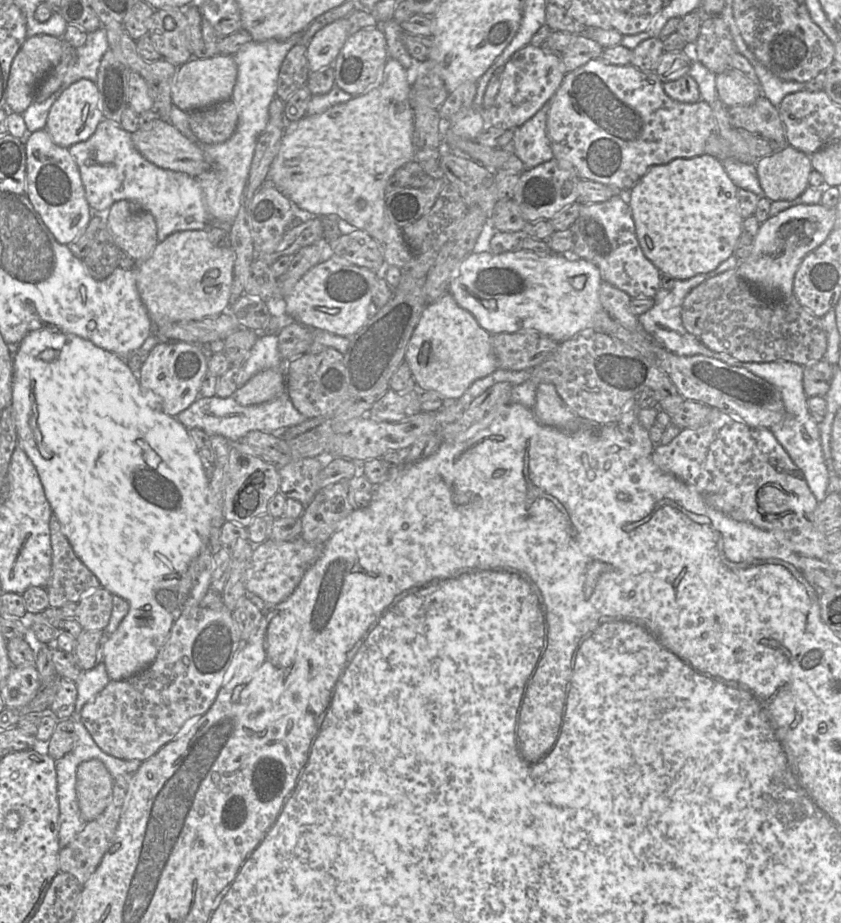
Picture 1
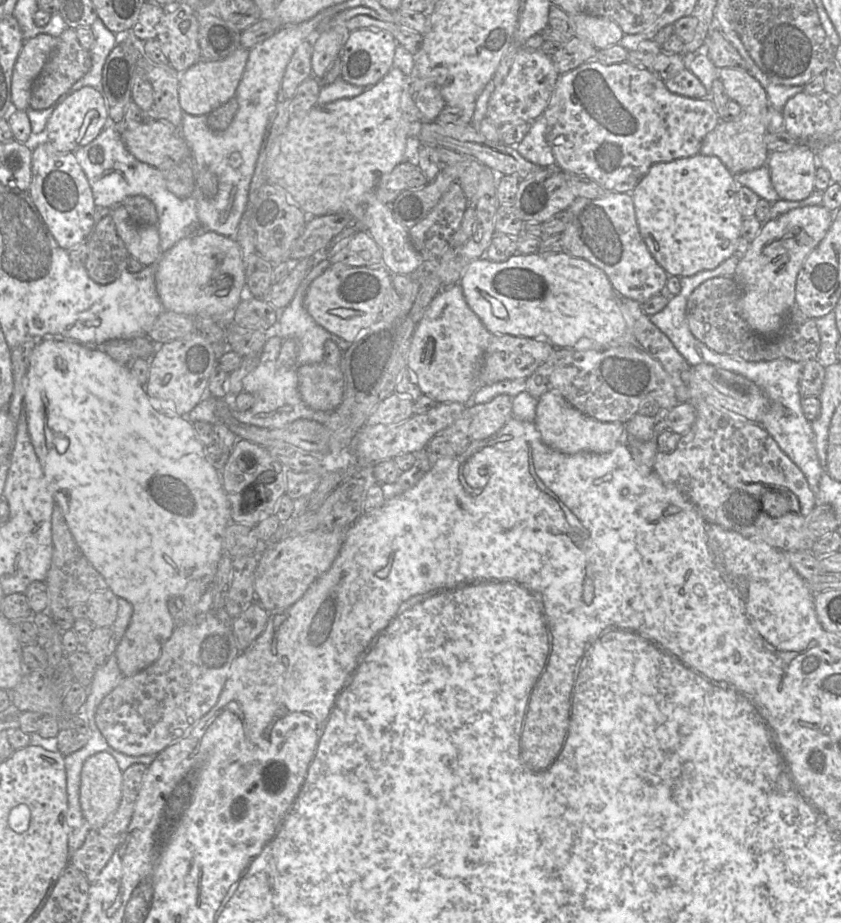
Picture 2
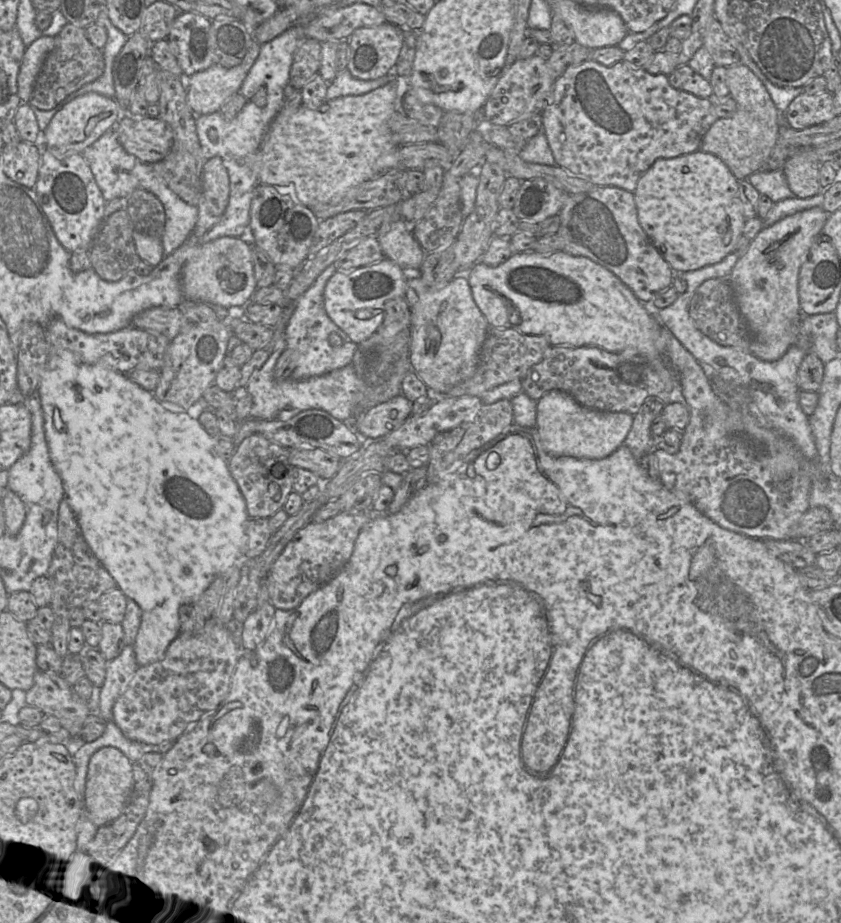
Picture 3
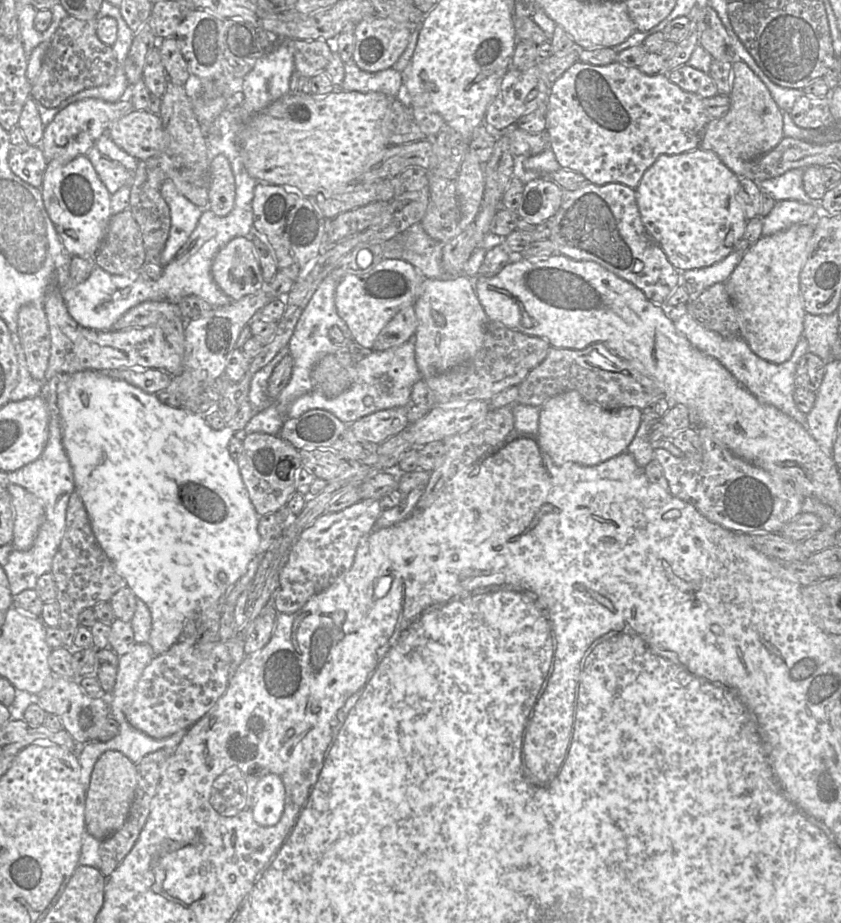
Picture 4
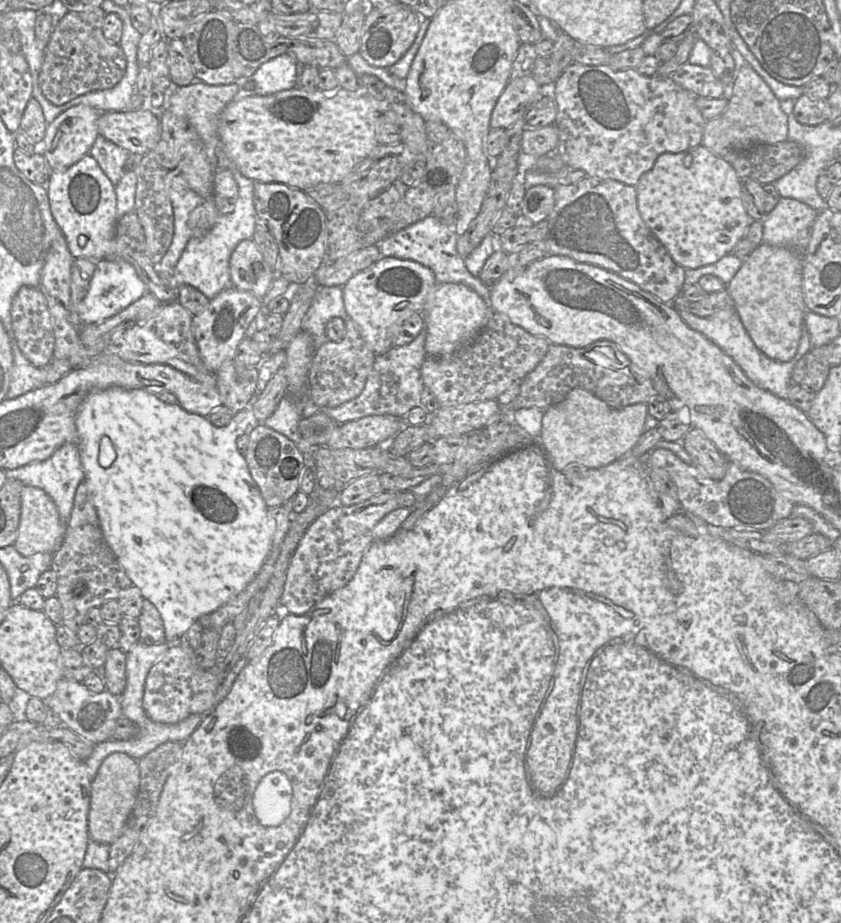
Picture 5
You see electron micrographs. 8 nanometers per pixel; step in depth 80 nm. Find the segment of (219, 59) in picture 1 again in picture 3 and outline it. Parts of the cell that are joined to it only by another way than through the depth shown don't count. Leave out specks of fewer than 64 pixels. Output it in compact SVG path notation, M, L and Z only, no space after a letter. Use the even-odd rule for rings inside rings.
M253 43L242 62L225 68L212 65L206 70L189 76L186 81L186 99L189 108L196 115L219 111L222 105L235 93L257 59L261 44Z

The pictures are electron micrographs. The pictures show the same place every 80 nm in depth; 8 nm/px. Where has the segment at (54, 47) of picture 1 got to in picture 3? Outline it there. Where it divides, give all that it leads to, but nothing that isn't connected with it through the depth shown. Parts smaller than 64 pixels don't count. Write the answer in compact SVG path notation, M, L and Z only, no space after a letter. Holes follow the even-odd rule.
M42 36L26 47L17 77L18 95L22 103L29 102L36 78L54 46L55 37Z

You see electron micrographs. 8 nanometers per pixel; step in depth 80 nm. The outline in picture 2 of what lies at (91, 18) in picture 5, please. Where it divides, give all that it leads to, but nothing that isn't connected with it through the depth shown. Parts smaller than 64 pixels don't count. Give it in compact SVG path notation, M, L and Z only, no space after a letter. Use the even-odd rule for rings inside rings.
M68 27L60 35L57 48L51 54L49 60L34 82L30 106L35 110L43 110L52 106L60 96L65 94L80 80L91 68L91 56L89 50L84 49L78 39L74 28Z

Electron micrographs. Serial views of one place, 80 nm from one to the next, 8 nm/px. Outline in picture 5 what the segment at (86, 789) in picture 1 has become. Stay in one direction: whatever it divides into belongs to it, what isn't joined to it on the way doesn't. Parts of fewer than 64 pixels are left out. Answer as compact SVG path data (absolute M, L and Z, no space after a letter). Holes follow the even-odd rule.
M114 752L102 762L92 780L88 812L90 839L112 844L122 833L134 808L140 784L138 760L123 752Z

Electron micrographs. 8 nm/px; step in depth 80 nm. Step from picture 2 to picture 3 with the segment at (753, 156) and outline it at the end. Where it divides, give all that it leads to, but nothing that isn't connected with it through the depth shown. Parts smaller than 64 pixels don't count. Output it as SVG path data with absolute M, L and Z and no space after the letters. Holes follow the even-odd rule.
M742 63L727 67L726 84L737 109L731 117L717 119L711 125L701 141L700 150L720 158L737 180L743 180L761 170L776 145L779 134L778 110L763 83Z

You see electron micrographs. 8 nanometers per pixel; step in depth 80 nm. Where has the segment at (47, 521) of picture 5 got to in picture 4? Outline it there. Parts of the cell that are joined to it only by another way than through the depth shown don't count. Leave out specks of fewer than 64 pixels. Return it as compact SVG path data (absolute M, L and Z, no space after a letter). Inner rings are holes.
M9 484L7 491L14 509L12 545L19 551L26 551L33 545L44 521L45 510L40 499L22 486Z

